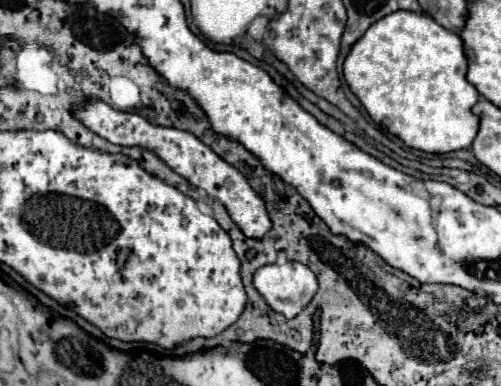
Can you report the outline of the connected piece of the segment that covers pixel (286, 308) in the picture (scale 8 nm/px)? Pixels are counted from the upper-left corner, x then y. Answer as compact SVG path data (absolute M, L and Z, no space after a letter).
M285 262L281 266L263 266L255 272L253 286L271 310L283 314L285 318L295 318L315 296L317 278L307 266L299 262Z

